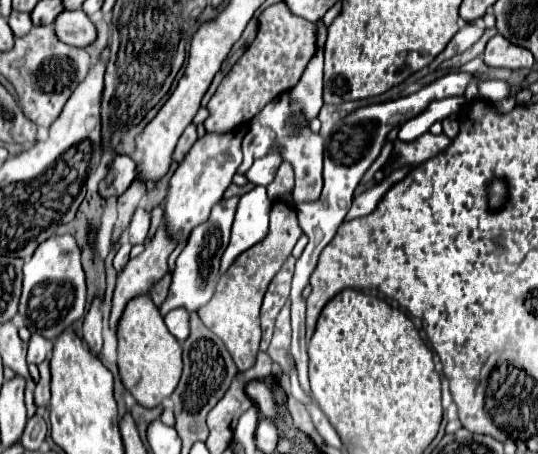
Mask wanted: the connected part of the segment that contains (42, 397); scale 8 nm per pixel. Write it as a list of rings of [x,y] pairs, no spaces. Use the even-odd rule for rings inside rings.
[[[45,359],[41,365],[39,365],[39,371],[41,371],[41,379],[35,387],[35,401],[41,409],[45,409],[49,405],[49,379],[51,379],[51,371],[49,371],[49,359]]]

